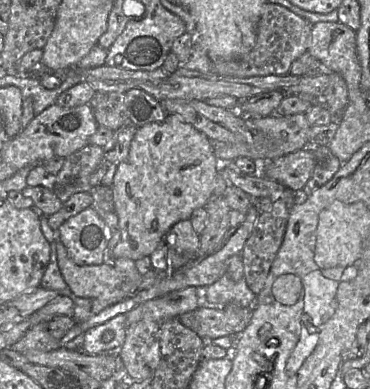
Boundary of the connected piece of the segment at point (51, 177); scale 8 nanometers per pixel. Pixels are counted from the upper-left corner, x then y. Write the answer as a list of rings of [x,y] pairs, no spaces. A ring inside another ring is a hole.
[[[88,144],[67,156],[58,174],[49,173],[42,164],[32,166],[26,182],[29,187],[49,189],[64,203],[75,193],[91,191],[90,175],[103,161],[104,149]]]

